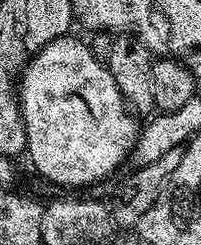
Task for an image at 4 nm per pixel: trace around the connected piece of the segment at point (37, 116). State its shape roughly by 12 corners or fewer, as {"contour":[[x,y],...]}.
{"contour":[[52,40],[22,71],[28,159],[90,186],[140,122],[109,65]]}

